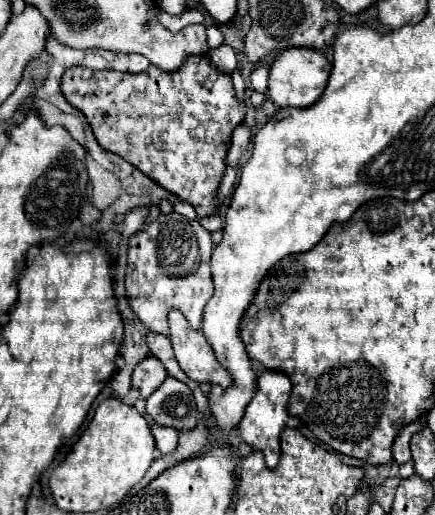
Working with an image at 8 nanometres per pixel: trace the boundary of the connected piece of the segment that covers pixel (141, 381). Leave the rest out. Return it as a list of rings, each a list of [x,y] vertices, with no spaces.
[[[149,355],[145,359],[141,359],[133,371],[133,387],[137,387],[141,391],[141,397],[147,399],[167,377],[167,371],[163,367],[163,363]]]

